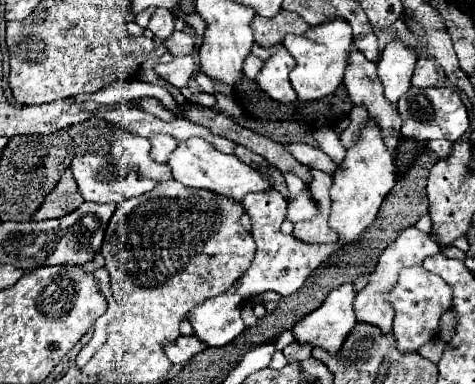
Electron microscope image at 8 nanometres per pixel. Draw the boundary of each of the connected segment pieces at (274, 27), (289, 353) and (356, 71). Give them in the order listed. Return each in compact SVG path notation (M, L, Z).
M280 11L272 19L256 17L252 21L252 29L256 43L260 43L262 47L272 47L272 45L280 45L288 33L304 35L310 29L310 25L294 11Z
M292 343L292 345L288 345L282 353L284 353L284 357L286 357L288 363L294 363L294 361L308 359L308 357L310 357L310 347L300 347L298 343Z
M352 47L352 57L346 67L344 85L352 103L362 105L368 111L368 115L374 115L374 119L378 119L382 129L390 131L384 143L388 145L388 149L396 149L402 137L402 117L394 107L390 107L390 103L386 103L386 97L382 95L382 83L376 73L376 63L362 57L362 53L356 51L356 47Z

